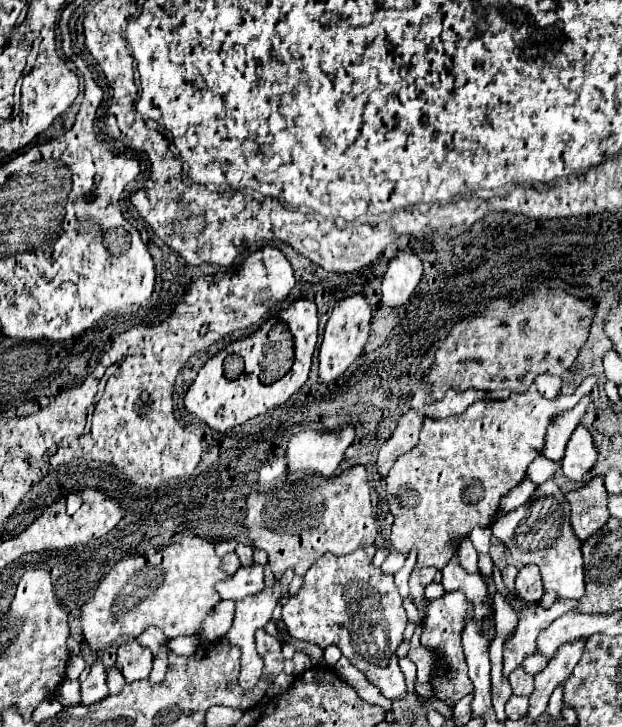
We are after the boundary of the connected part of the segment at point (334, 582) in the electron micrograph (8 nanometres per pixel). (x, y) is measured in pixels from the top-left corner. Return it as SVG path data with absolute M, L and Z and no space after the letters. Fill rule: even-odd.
M364 545L350 555L324 555L304 575L302 589L282 607L282 621L296 639L318 647L338 645L342 655L366 675L388 699L400 699L406 693L406 679L398 667L396 647L402 643L406 611L396 589L394 577L372 565L374 545Z

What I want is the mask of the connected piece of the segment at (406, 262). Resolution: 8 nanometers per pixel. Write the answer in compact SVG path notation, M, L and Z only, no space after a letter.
M408 247L398 251L390 261L384 279L382 279L382 303L386 307L404 305L414 289L418 287L422 277L422 261Z

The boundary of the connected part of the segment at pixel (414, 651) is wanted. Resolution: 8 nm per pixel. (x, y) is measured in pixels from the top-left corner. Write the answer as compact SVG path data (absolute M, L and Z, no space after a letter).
M418 625L416 627L416 631L414 631L414 635L412 635L412 639L410 639L410 651L408 651L408 657L412 659L412 663L416 665L416 677L418 677L418 681L422 683L422 685L426 685L426 687L430 687L428 685L428 677L432 675L432 663L434 663L434 659L432 659L432 653L430 651L426 651L426 647L422 647L420 645L420 633L422 633L422 627Z

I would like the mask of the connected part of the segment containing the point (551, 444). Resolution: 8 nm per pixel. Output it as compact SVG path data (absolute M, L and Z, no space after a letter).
M574 407L574 409L562 411L560 415L556 415L552 419L552 423L546 429L546 445L542 451L542 455L546 459L560 461L564 457L566 443L568 443L572 431L576 429L576 425L580 423L584 413L586 413L586 407Z

